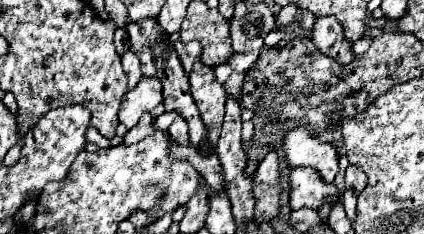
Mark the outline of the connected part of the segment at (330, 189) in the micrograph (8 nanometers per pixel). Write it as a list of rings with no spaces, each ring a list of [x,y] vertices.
[[[307,167],[291,169],[289,187],[291,187],[289,189],[289,207],[291,209],[301,209],[301,207],[319,209],[323,203],[323,197],[327,197],[327,195],[335,197],[335,203],[341,203],[337,187],[325,185],[325,181],[321,181],[321,175],[315,169],[307,169]]]

